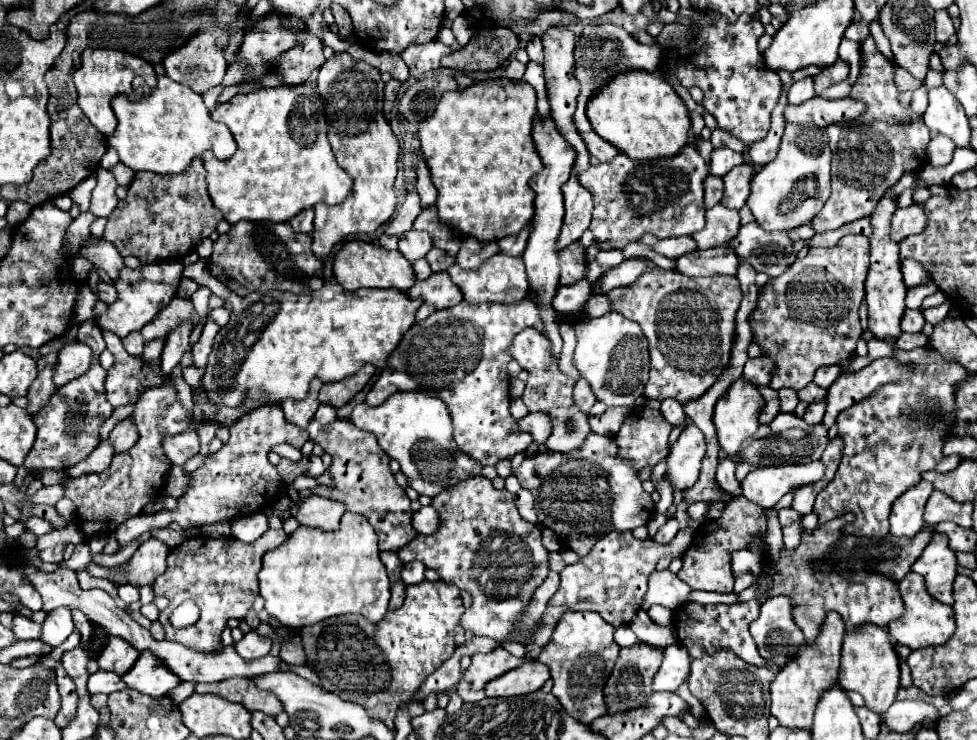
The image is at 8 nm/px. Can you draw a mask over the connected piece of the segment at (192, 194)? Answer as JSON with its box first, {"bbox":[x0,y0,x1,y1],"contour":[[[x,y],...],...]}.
{"bbox":[104,158,222,264],"contour":[[[194,158],[180,174],[160,176],[138,172],[128,186],[128,196],[120,200],[116,210],[108,216],[104,240],[112,242],[122,256],[136,256],[142,264],[172,262],[186,256],[186,228],[190,228],[192,244],[198,244],[198,240],[208,238],[216,230],[220,220],[222,214],[208,198],[202,158]]]}

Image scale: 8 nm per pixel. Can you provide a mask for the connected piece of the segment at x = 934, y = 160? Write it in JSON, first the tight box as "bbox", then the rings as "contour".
{"bbox":[926,134,956,166],"contour":[[[938,134],[928,144],[928,150],[926,150],[928,164],[932,164],[932,166],[944,166],[944,164],[948,164],[952,160],[954,150],[956,150],[956,144],[948,136]]]}

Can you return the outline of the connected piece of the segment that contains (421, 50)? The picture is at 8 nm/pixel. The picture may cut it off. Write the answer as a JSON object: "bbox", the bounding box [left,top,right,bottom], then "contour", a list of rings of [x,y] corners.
{"bbox":[402,40,456,78],"contour":[[[432,40],[428,44],[412,44],[402,52],[404,62],[410,68],[410,76],[414,78],[422,78],[426,72],[430,70],[438,70],[440,68],[440,60],[446,54],[452,54],[456,48],[452,46],[444,46],[438,40]]]}

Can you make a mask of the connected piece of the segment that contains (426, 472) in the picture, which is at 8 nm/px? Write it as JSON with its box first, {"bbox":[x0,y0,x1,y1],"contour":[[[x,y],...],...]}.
{"bbox":[350,392,482,496],"contour":[[[398,392],[380,406],[358,404],[352,410],[350,420],[378,438],[380,448],[394,460],[408,476],[410,486],[418,494],[436,496],[446,488],[460,484],[472,476],[478,476],[482,464],[468,458],[452,440],[452,422],[446,404],[440,398],[420,392]]]}

